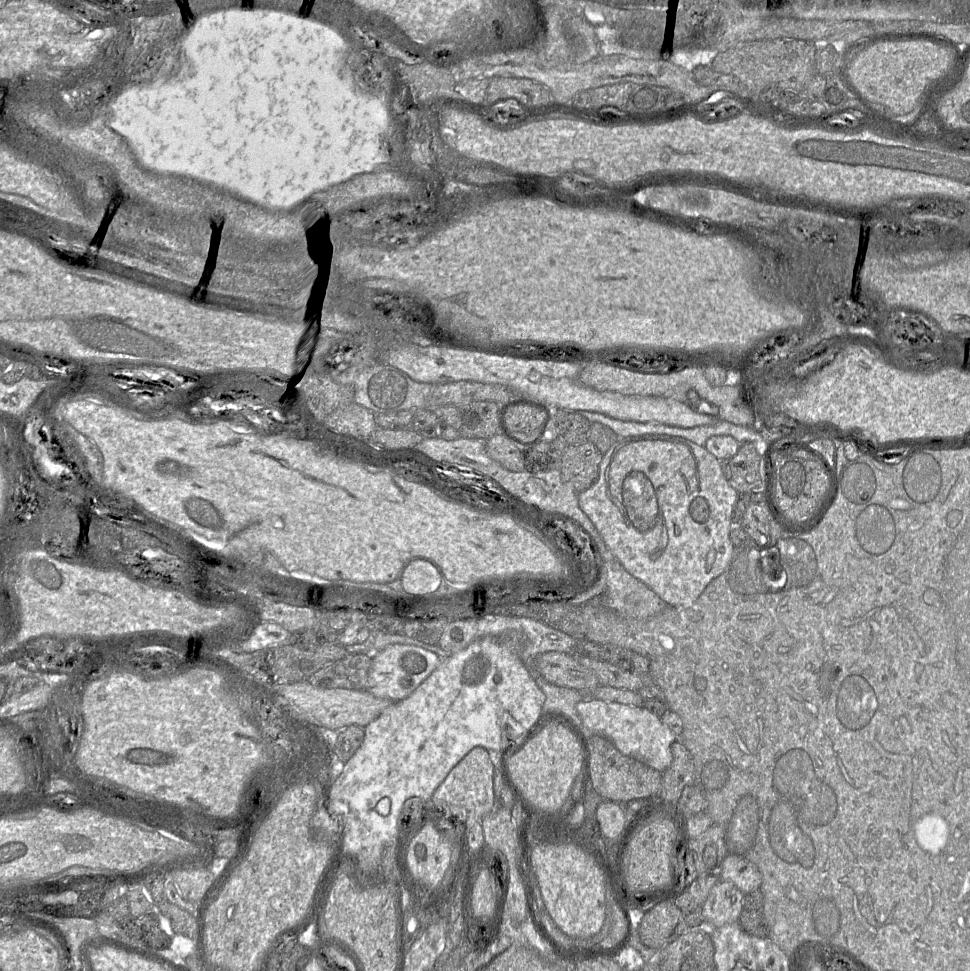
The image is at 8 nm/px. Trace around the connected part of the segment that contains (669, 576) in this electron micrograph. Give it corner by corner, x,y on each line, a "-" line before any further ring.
646,434
634,437
618,437
618,440
602,457
598,479
591,487
578,494
578,502
579,507
594,524
608,549
628,573
647,585
668,606
690,607
702,594
706,586
726,571
734,556
734,545
730,540
730,530
733,526
733,511
738,501
738,494
725,478
722,462
708,452
705,447
682,437

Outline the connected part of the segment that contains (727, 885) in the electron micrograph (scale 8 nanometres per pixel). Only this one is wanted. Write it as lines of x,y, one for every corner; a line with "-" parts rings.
719,880
702,905
702,917
709,928
737,923
743,909
744,894
731,882

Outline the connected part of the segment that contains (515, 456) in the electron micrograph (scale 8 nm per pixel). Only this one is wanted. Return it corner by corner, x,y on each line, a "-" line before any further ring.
502,433
487,439
486,452
491,459
513,472
523,472
527,463
519,444

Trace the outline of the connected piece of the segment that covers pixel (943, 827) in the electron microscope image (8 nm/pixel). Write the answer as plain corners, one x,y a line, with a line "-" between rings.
926,814
915,821
913,833
923,851
936,855
946,845
949,825
940,815

